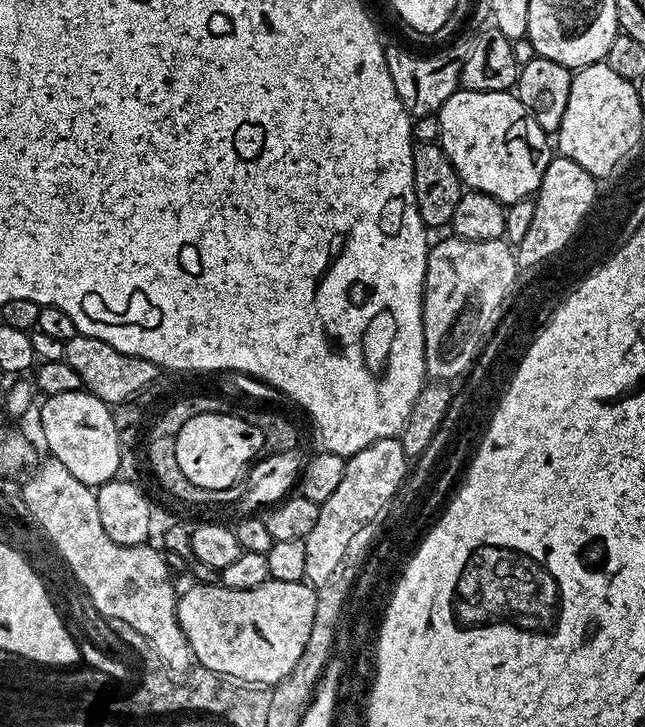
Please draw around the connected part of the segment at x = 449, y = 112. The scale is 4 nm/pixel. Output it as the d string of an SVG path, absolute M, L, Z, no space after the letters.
M457 90L440 108L440 149L450 158L465 189L490 194L507 206L519 200L529 199L540 188L542 174L554 155L549 133L534 122L534 118L522 106L519 96L512 92L465 92Z

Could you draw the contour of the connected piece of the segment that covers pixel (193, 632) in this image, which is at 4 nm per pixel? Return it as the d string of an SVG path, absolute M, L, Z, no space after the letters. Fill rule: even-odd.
M269 578L262 582L262 586L254 586L254 590L234 590L221 583L193 583L191 587L179 593L176 613L182 634L186 634L186 642L199 667L265 686L277 684L290 674L302 655L310 638L310 625L314 623L316 588L313 585L307 582L278 582Z

